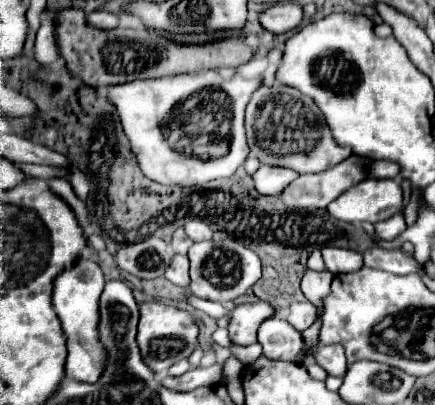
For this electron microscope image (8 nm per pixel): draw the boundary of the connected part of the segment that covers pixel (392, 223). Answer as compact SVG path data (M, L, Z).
M398 212L396 216L384 220L384 222L376 222L374 224L374 232L380 240L394 240L398 234L402 234L406 230L406 222L404 222L404 214Z

